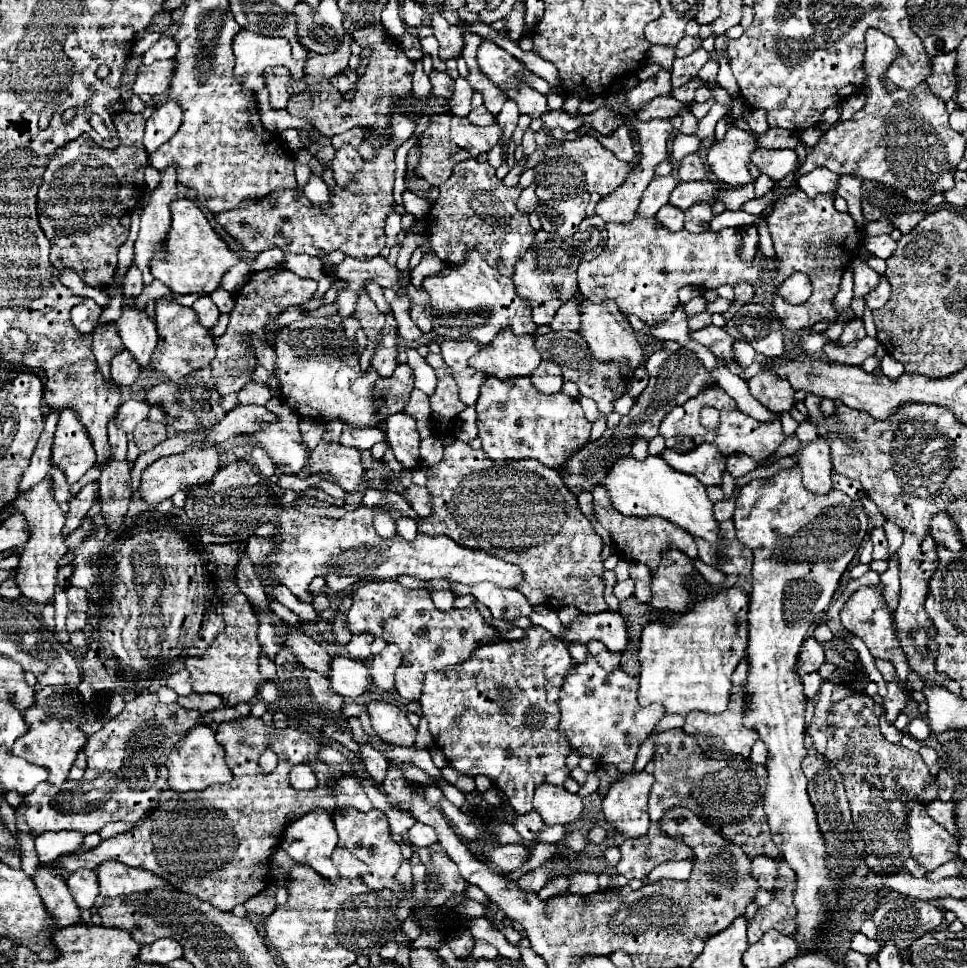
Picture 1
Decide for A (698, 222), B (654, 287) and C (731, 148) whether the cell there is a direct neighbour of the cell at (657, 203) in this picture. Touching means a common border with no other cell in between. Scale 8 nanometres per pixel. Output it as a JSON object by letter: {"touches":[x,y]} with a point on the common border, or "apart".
{"A":"apart","B":{"touches":[645,216]},"C":"apart"}

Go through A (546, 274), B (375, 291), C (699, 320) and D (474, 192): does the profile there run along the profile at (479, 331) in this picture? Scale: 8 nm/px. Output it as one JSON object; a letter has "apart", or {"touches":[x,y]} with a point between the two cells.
{"A":{"touches":[525,300]},"B":"apart","C":"apart","D":{"touches":[483,258]}}

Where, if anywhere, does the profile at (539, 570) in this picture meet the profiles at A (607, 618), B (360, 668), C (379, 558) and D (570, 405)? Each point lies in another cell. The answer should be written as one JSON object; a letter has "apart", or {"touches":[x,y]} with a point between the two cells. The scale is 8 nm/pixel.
{"A":{"touches":[594,612]},"B":"apart","C":{"touches":[477,549]},"D":{"touches":[517,459]}}

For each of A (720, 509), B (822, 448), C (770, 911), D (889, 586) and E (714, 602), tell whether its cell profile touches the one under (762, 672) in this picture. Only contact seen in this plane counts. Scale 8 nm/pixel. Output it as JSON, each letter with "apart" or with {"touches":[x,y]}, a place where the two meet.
{"A":{"touches":[734,506]},"B":{"touches":[805,486]},"C":{"touches":[796,910]},"D":"apart","E":{"touches":[746,626]}}

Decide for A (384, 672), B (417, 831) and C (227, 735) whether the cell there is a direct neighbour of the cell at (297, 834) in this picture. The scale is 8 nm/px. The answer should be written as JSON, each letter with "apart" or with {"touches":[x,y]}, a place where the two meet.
{"A":"apart","B":"apart","C":{"touches":[298,818]}}

